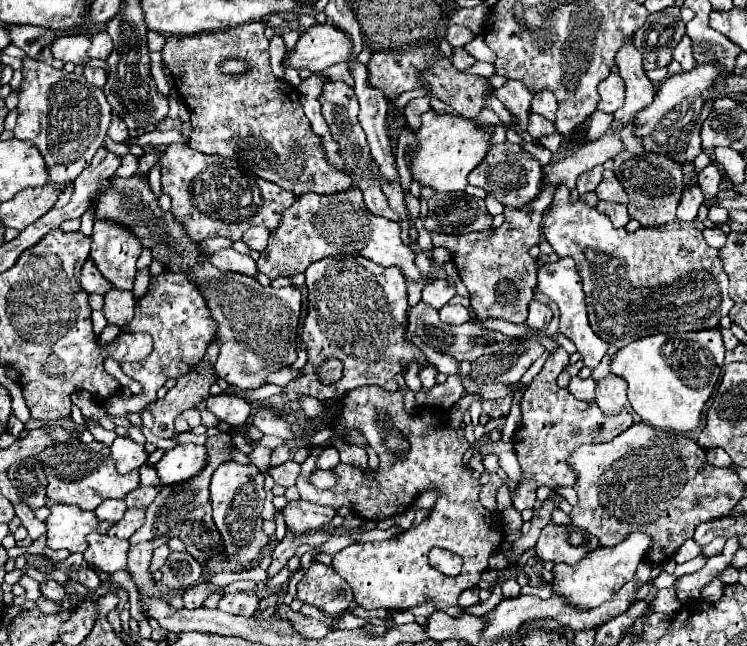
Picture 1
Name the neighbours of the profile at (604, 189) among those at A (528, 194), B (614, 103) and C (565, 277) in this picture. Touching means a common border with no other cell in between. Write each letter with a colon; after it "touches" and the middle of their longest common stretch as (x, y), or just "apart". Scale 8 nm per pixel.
A: apart
B: apart
C: apart

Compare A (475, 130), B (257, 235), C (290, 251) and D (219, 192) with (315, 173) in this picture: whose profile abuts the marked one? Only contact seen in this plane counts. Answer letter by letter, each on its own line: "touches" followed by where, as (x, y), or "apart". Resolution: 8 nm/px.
A: apart
B: apart
C: touches (322, 193)
D: touches (276, 183)

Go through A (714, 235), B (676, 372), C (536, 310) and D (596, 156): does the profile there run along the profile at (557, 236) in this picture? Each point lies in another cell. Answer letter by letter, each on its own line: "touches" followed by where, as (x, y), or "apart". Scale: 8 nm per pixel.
A: touches (707, 242)
B: touches (638, 339)
C: apart
D: touches (564, 186)

